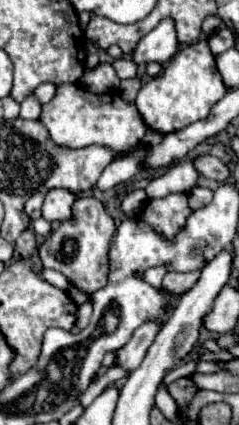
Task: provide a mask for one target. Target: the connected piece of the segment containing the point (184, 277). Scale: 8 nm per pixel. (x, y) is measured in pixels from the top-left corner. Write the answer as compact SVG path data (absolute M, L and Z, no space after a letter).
M199 270L195 272L167 272L163 276L163 290L173 294L173 296L181 296L185 294L199 278Z

